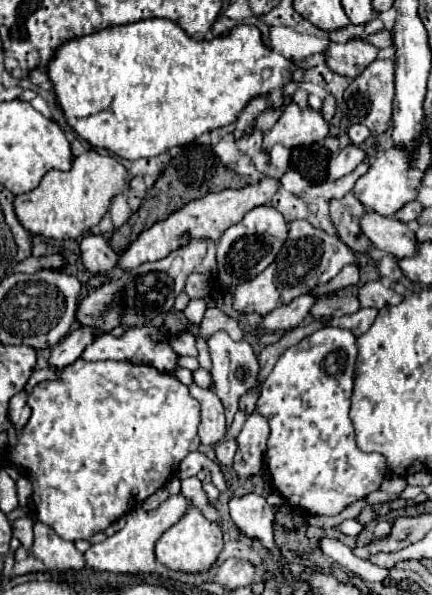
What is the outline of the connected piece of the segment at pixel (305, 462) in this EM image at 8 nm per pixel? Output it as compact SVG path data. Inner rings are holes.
M323 327L299 341L295 347L289 347L261 385L255 413L267 417L271 427L263 457L267 481L271 489L283 497L287 507L303 515L339 515L347 505L379 489L387 473L383 455L365 453L355 443L355 431L349 419L355 359L357 345L353 333L341 327Z

